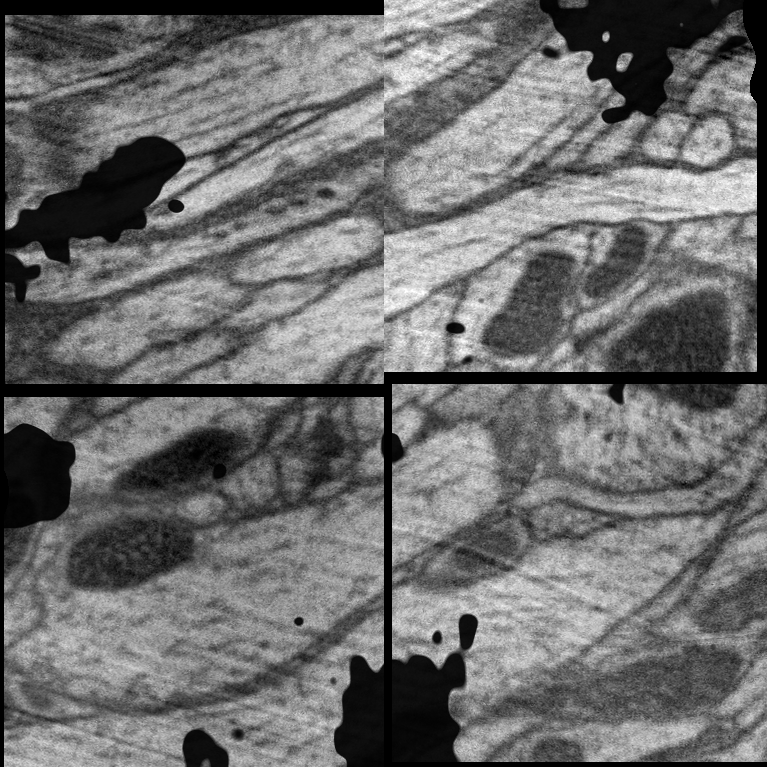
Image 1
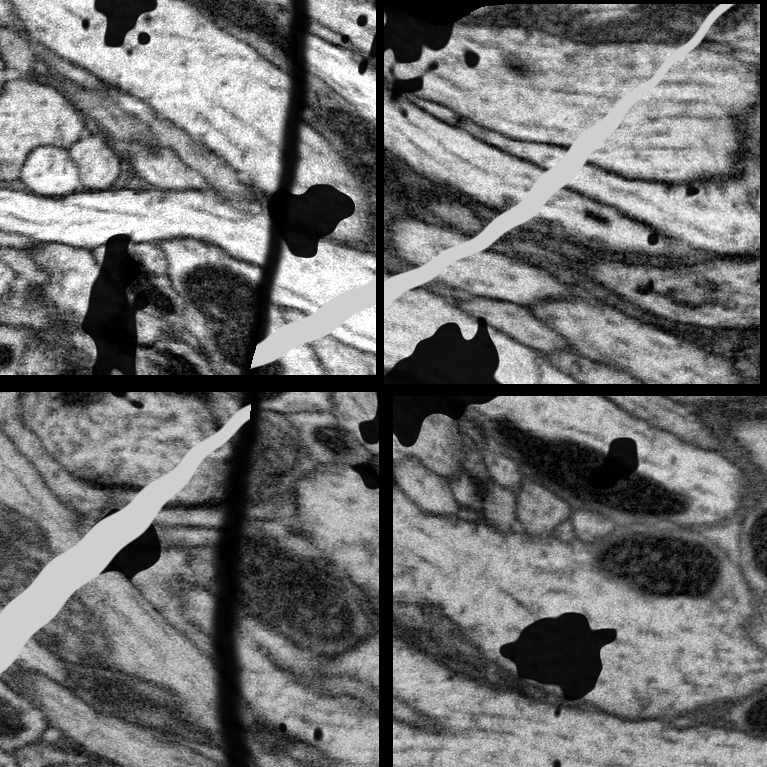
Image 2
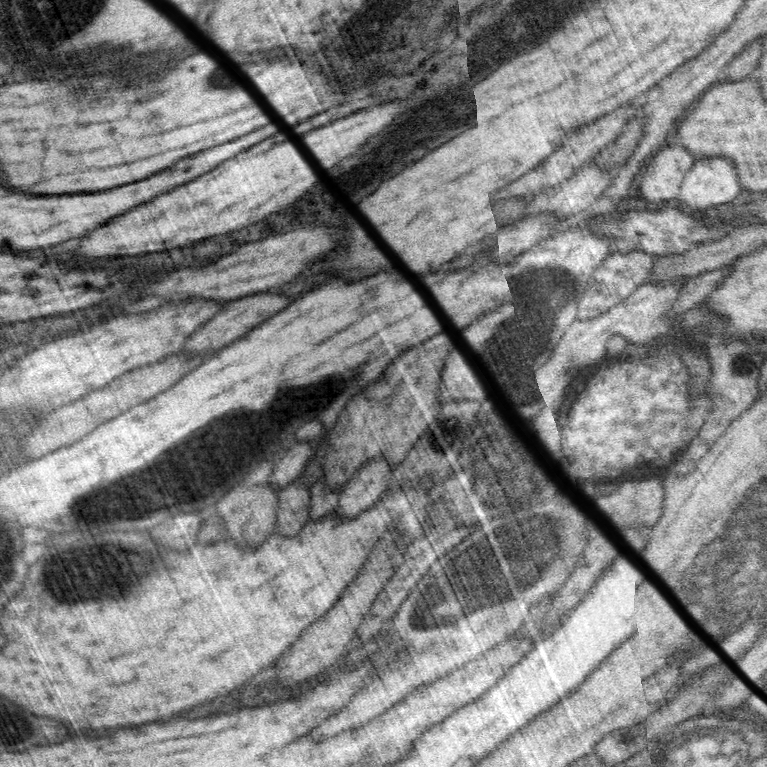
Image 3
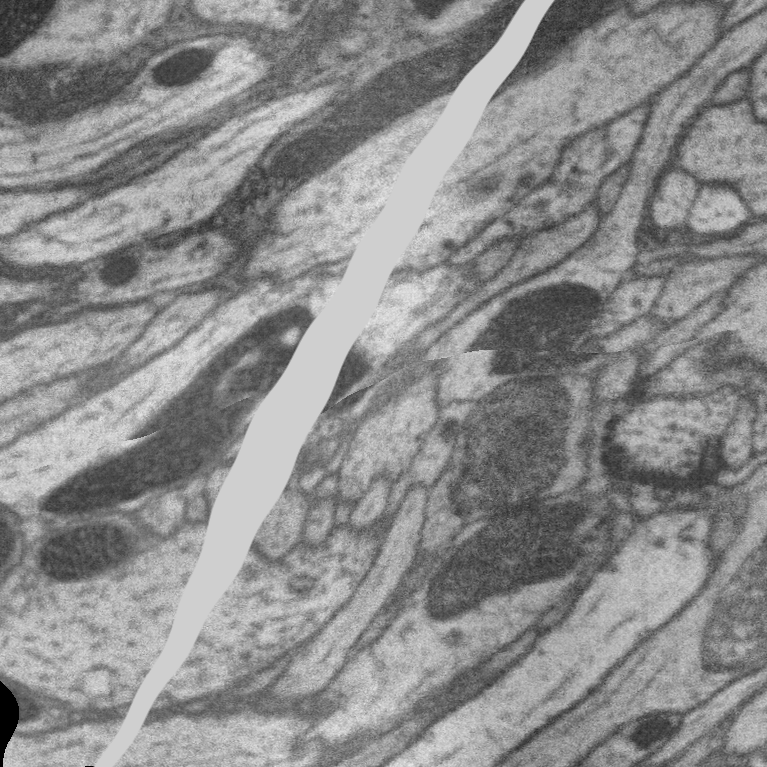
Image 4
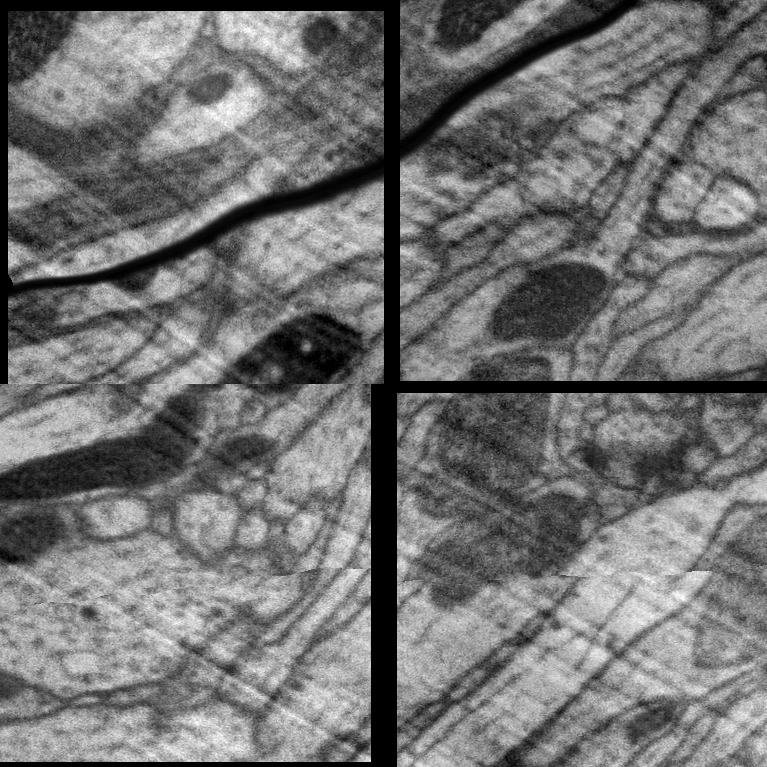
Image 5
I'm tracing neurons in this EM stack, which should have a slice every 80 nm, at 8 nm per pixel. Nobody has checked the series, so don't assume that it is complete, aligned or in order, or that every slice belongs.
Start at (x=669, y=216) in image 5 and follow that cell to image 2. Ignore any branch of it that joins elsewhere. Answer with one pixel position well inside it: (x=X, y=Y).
(x=98, y=168)

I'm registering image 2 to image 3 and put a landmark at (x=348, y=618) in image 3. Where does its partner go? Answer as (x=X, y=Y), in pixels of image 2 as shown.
(x=442, y=629)

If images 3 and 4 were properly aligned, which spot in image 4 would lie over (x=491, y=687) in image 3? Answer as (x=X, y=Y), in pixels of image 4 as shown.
(x=506, y=679)

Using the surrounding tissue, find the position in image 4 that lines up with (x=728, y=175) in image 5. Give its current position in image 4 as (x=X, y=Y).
(x=713, y=187)

